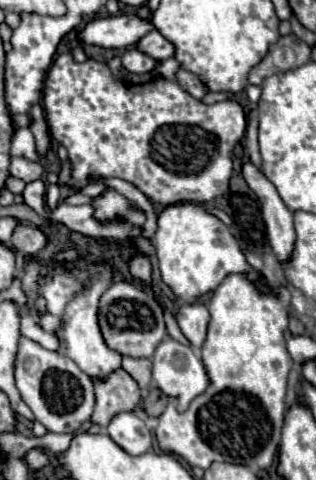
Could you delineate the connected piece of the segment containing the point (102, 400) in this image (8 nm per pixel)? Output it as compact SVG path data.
M114 371L106 381L94 383L96 389L96 409L92 421L106 427L118 411L134 411L140 403L138 383L124 371Z

